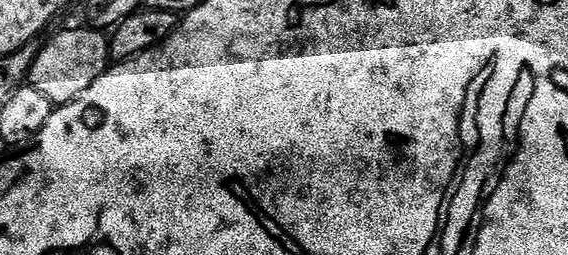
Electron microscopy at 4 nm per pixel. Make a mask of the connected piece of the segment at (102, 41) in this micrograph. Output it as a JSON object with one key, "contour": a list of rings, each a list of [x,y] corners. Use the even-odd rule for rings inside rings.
{"contour":[[[75,27],[72,31],[53,36],[35,56],[29,86],[45,93],[52,105],[71,103],[81,97],[81,93],[85,93],[85,89],[89,89],[89,85],[93,85],[93,81],[97,81],[97,77],[104,75],[108,67],[112,66],[108,36],[102,30],[88,27]]]}

